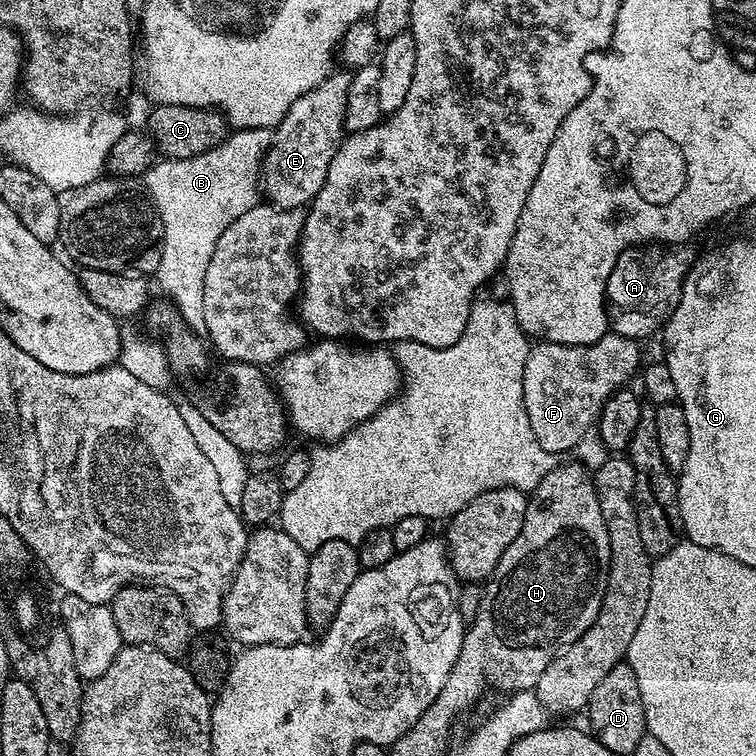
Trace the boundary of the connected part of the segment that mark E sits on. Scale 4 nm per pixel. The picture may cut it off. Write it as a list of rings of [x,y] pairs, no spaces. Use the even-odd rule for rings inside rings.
[[[333,71],[314,90],[302,94],[274,129],[272,145],[260,165],[260,187],[267,203],[277,208],[303,209],[322,190],[326,170],[330,170],[330,162],[346,135],[344,115],[352,77],[344,72]]]

